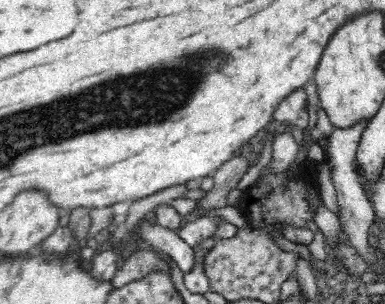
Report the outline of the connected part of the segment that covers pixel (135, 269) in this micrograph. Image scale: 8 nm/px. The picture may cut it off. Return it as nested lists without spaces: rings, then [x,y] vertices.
[[[155,249],[153,250],[136,250],[117,267],[117,271],[113,273],[110,279],[113,287],[123,287],[125,283],[129,281],[135,281],[135,279],[141,279],[145,277],[149,271],[153,269],[162,269],[166,271],[169,269],[169,265],[157,257]]]

